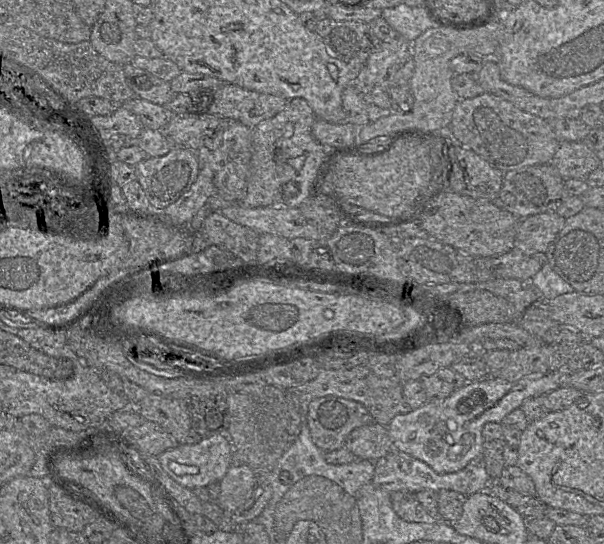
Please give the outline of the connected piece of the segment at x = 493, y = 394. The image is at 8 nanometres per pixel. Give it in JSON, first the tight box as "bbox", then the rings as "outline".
{"bbox":[387,369,574,473],"outline":[[[563,369],[545,374],[527,375],[517,381],[486,377],[479,381],[466,382],[443,400],[427,401],[416,409],[406,410],[396,415],[387,426],[392,448],[425,462],[437,473],[457,472],[463,469],[472,459],[482,455],[484,444],[482,428],[486,423],[502,423],[503,419],[514,409],[520,408],[526,399],[546,395],[566,385],[566,375],[571,373],[574,372]]]}

